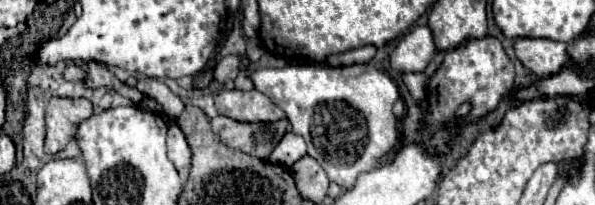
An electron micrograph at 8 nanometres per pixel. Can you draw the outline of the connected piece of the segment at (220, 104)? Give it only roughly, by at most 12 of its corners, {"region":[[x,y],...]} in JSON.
{"region":[[257,89],[219,91],[221,115],[243,121],[279,121],[285,113]]}

